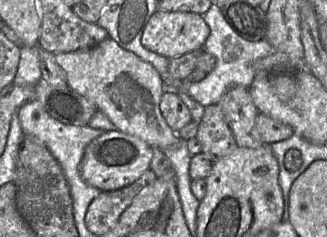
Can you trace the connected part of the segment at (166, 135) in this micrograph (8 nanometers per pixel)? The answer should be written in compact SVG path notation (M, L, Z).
M109 37L88 49L56 53L54 58L66 74L67 85L91 101L96 106L97 111L104 113L119 131L137 137L152 147L160 149L175 147L180 142L181 138L171 130L160 111L161 97L166 88L160 74L150 63L123 49Z

